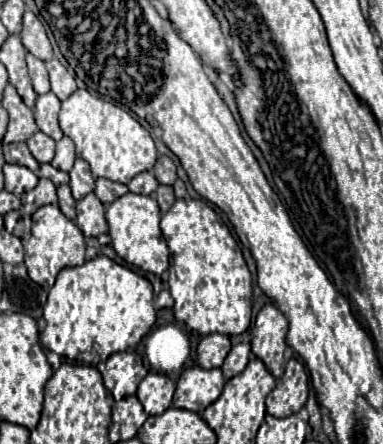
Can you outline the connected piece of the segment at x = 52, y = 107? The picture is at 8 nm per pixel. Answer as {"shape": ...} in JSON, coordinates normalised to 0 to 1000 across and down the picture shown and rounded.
{"shape":[[[136,207],[99,216],[89,239],[94,279],[115,302],[125,302],[141,315],[157,315],[167,306],[151,284],[151,252],[157,252],[157,225]]]}

